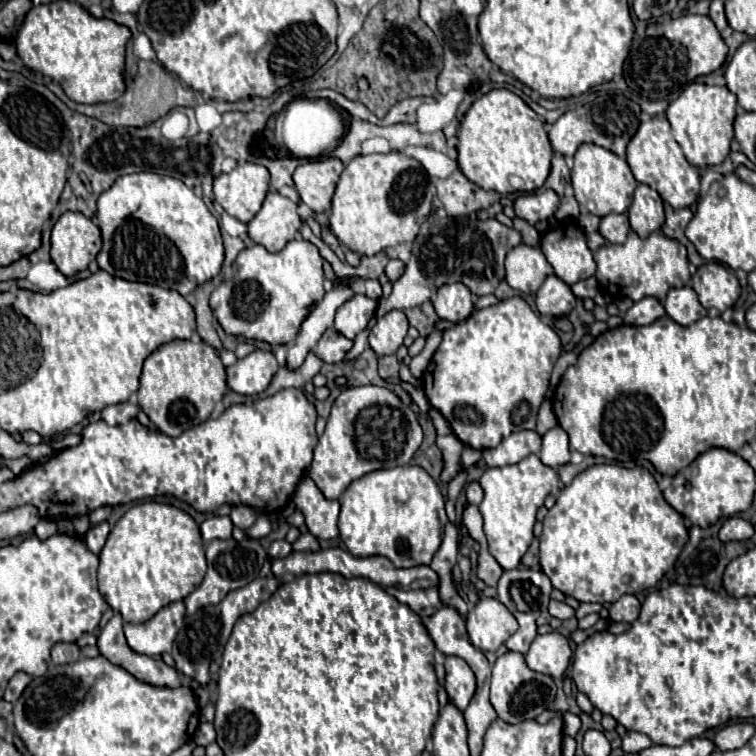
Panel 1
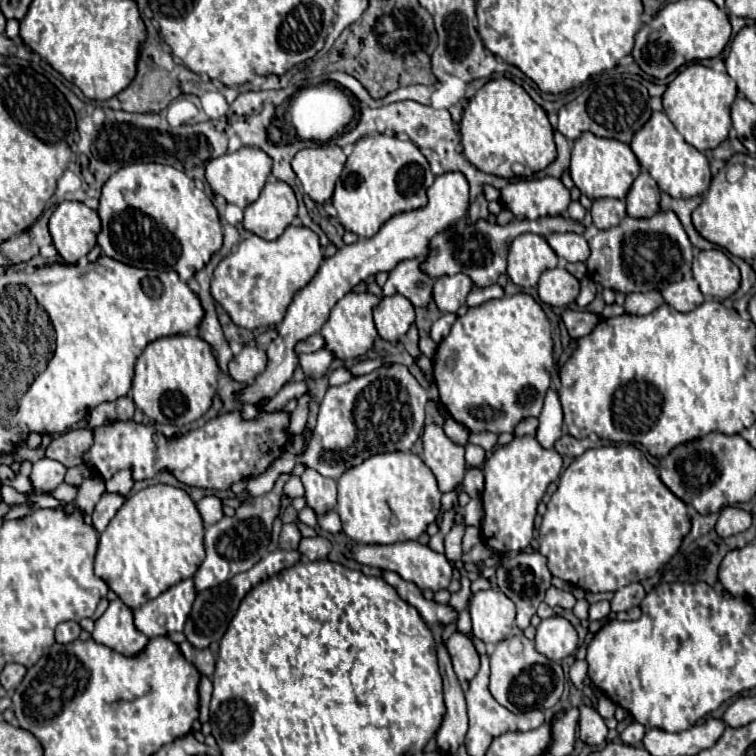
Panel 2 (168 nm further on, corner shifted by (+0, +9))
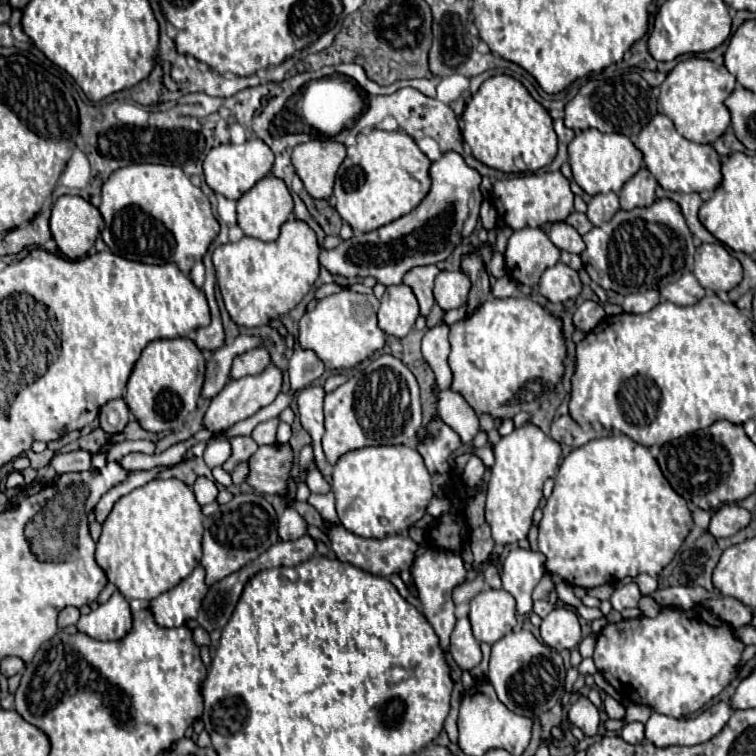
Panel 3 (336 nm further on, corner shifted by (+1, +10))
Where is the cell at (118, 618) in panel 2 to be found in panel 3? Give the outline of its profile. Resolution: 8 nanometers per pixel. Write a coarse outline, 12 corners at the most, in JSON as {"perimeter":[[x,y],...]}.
{"perimeter":[[120,592],[80,616],[76,628],[94,640],[132,632],[130,604]]}

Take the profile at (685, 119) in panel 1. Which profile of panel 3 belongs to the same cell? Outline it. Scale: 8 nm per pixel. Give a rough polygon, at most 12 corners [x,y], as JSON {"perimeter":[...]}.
{"perimeter":[[692,56],[658,104],[684,138],[712,144],[730,126],[736,78]]}

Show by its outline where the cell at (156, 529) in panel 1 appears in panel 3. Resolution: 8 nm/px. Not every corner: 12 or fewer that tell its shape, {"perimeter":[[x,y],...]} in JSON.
{"perimeter":[[180,480],[122,496],[96,562],[150,602],[202,560],[202,512]]}

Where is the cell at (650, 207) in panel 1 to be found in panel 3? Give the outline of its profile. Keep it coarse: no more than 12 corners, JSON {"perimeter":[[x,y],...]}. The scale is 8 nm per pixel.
{"perimeter":[[640,168],[622,188],[622,210],[654,204],[656,178]]}

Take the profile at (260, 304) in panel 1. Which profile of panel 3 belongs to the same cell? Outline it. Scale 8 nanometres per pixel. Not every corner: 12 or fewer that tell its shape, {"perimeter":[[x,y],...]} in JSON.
{"perimeter":[[302,222],[278,240],[244,236],[212,254],[230,318],[258,328],[290,312],[318,278]]}

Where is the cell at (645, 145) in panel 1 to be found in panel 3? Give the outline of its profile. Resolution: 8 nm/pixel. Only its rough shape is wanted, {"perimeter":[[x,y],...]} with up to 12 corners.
{"perimeter":[[656,114],[636,136],[646,168],[672,192],[714,190],[718,154]]}

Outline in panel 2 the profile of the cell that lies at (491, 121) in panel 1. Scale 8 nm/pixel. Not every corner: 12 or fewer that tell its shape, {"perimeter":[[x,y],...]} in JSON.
{"perimeter":[[507,77],[459,127],[485,173],[532,178],[557,157],[547,113]]}

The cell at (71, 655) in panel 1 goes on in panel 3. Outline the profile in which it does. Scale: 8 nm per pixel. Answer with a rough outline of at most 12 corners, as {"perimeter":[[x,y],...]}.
{"perimeter":[[64,608],[58,616],[58,628],[76,624],[78,608]]}

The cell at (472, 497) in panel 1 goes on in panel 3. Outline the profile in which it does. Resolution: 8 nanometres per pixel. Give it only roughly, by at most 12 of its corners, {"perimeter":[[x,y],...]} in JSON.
{"perimeter":[[470,456],[462,480],[466,486],[480,486],[484,472],[482,460]]}

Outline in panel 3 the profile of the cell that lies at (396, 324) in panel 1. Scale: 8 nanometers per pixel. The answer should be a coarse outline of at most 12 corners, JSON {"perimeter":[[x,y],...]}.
{"perimeter":[[408,286],[386,288],[378,326],[404,338],[418,316],[418,302]]}

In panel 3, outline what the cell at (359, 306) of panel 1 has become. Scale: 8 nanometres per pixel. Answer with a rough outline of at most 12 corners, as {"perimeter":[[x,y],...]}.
{"perimeter":[[344,290],[300,320],[300,346],[346,370],[384,346],[374,294]]}

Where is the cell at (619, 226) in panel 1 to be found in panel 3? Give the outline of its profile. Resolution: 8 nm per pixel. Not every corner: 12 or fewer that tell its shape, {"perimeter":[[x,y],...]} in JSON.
{"perimeter":[[614,192],[596,194],[586,216],[602,226],[620,210]]}

